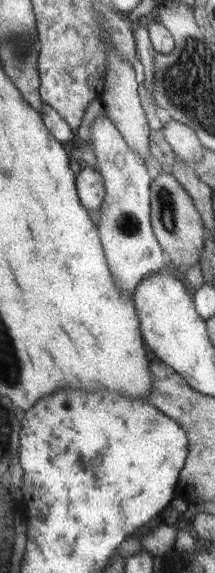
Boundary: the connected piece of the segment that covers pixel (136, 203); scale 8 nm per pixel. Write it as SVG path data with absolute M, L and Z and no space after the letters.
M106 115L91 124L90 132L89 145L94 147L97 156L95 170L105 185L101 217L96 226L117 289L134 301L135 287L139 287L145 276L170 269L151 226L151 175L141 157L133 152Z

